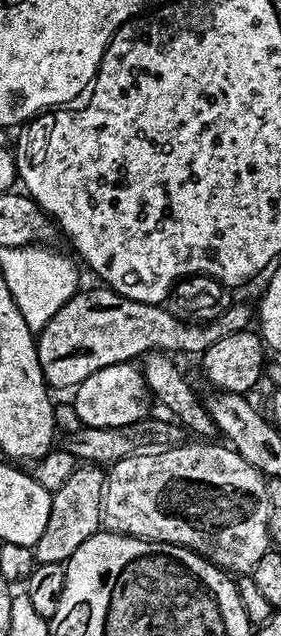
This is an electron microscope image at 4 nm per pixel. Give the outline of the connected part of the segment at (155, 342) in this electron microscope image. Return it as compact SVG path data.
M79 289L37 335L38 359L47 387L55 391L69 391L77 388L88 376L92 376L92 372L100 372L100 368L108 368L121 362L133 363L139 356L151 352L179 350L182 354L200 356L205 350L212 348L216 340L247 329L252 322L251 307L249 310L246 306L231 304L213 320L187 320L178 317L165 305L153 306L128 300L116 290L102 289Z

